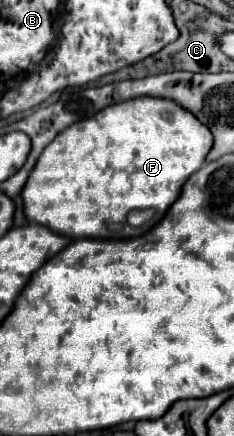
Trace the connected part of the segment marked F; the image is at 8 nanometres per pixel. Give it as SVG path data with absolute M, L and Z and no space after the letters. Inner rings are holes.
M138 97L138 101L126 101L122 105L110 105L106 109L102 109L102 113L96 113L94 117L86 119L86 121L78 121L74 125L70 125L70 129L64 129L62 133L58 133L58 137L42 151L42 155L38 157L24 189L22 189L22 199L24 199L24 215L28 217L28 221L38 223L48 227L50 231L56 231L68 239L78 239L78 237L90 237L90 239L106 239L108 237L108 225L110 223L124 223L126 215L132 209L156 209L160 213L166 213L166 209L178 199L178 193L184 185L184 181L202 167L208 151L212 147L212 137L210 131L196 121L196 117L192 113L186 113L186 109L174 105L174 101L162 101L156 97Z

